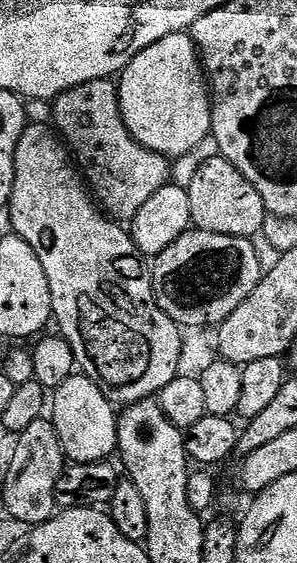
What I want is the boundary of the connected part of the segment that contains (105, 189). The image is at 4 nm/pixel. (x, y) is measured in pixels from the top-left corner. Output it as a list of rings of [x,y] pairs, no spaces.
[[[112,79],[96,80],[58,96],[51,108],[52,127],[59,133],[76,163],[82,169],[86,168],[84,179],[106,217],[117,222],[132,221],[147,200],[170,183],[170,163],[142,150],[125,129],[117,101],[117,84]]]

